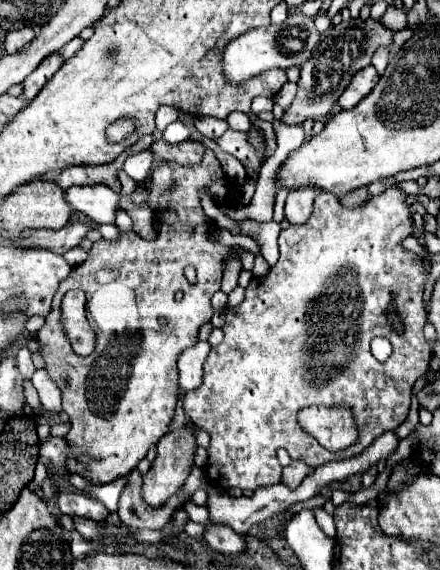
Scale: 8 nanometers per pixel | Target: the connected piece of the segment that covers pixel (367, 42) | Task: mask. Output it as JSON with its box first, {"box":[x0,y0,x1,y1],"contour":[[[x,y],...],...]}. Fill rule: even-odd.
{"box":[281,20,393,126],"contour":[[[349,20],[349,22],[341,22],[339,26],[335,26],[331,32],[327,32],[327,36],[317,44],[317,48],[313,50],[311,58],[301,66],[301,78],[297,82],[297,96],[293,100],[293,104],[283,112],[281,122],[287,126],[293,124],[303,124],[305,120],[313,118],[325,118],[331,114],[333,106],[337,104],[341,92],[349,86],[351,78],[363,70],[365,66],[371,64],[373,52],[379,46],[391,46],[391,38],[393,32],[383,28],[379,20]]]}

